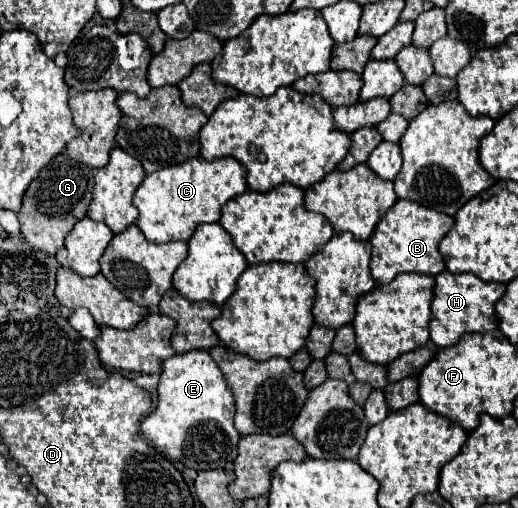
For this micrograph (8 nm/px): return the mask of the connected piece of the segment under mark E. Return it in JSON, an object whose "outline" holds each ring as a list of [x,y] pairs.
{"outline":[[[194,349],[162,361],[158,405],[140,423],[140,433],[172,463],[202,469],[232,469],[238,431],[234,429],[234,397],[208,351]]]}

